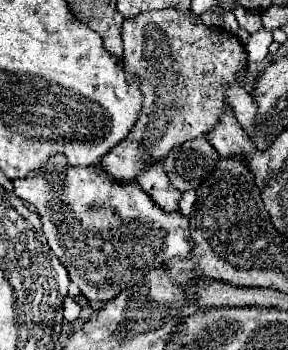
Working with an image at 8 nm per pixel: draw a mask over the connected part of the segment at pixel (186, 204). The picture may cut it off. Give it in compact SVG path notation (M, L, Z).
M191 190L183 192L183 198L181 198L181 212L183 212L183 216L189 218L193 208L195 208L195 192L191 192Z

